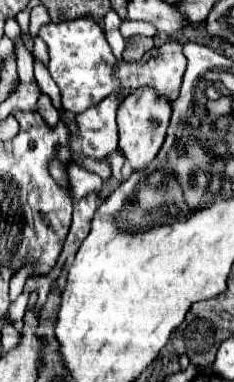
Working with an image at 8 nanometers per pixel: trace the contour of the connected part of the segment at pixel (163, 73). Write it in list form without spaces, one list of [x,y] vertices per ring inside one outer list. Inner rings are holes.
[[[81,17],[69,22],[43,25],[37,33],[47,43],[49,51],[49,73],[61,91],[61,103],[65,111],[83,113],[89,107],[99,105],[109,95],[127,97],[139,87],[155,89],[157,97],[173,103],[177,99],[181,77],[185,73],[185,55],[181,43],[171,39],[159,47],[147,51],[141,61],[117,61],[111,53],[111,47],[103,35],[103,29],[89,17]],[[72,23],[72,25],[71,25]],[[89,25],[89,27],[87,27]]]

